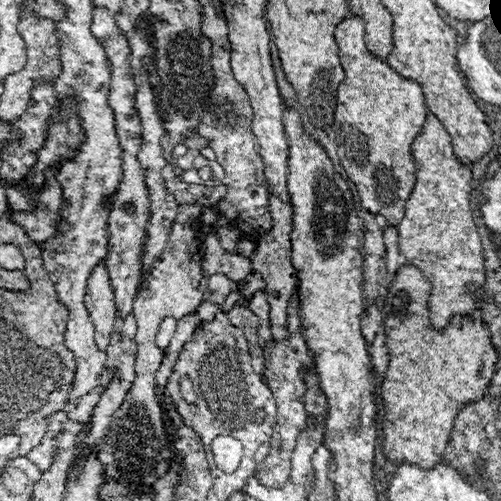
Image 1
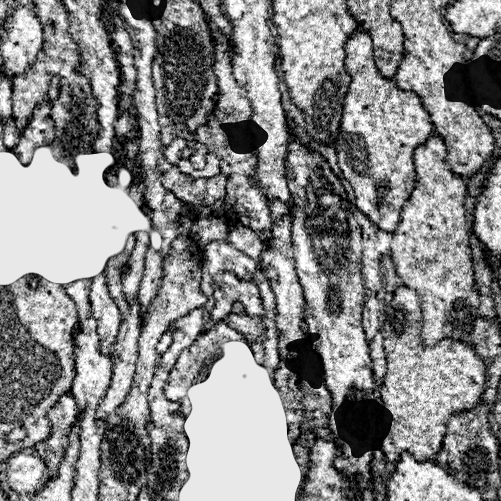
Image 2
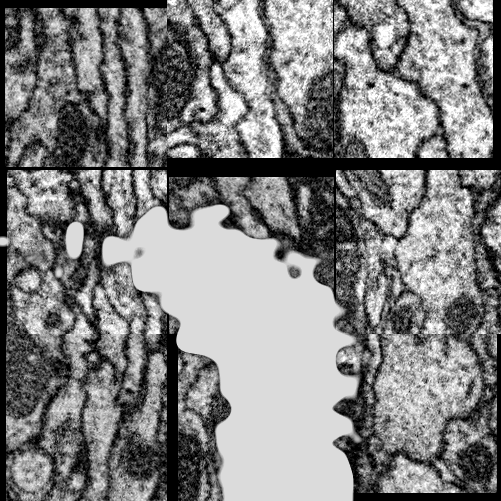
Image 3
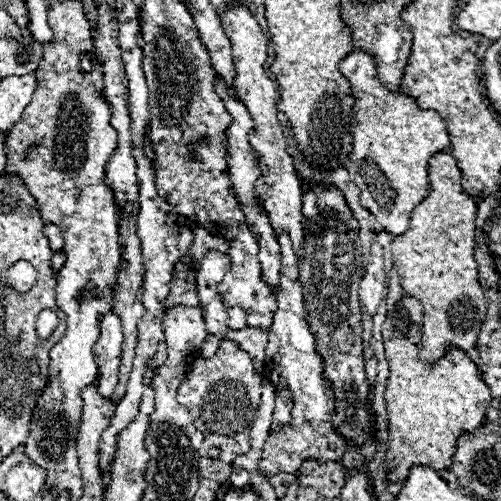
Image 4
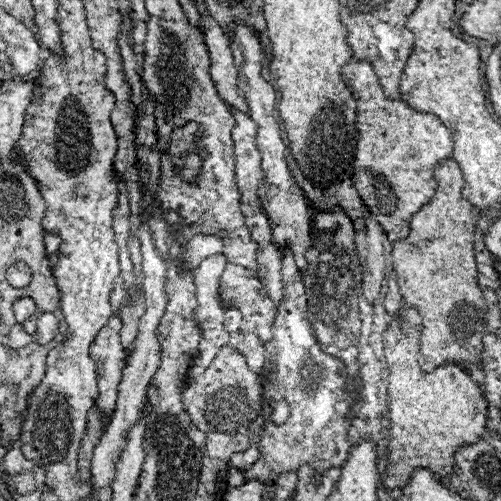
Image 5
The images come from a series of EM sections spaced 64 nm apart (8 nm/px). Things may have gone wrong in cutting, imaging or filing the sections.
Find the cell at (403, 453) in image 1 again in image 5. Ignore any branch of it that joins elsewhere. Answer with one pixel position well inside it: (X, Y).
(432, 414)

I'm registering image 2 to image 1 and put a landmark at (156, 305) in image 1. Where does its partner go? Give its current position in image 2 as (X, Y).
(159, 304)

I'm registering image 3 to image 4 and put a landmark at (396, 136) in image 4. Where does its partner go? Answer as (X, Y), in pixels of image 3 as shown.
(389, 128)

